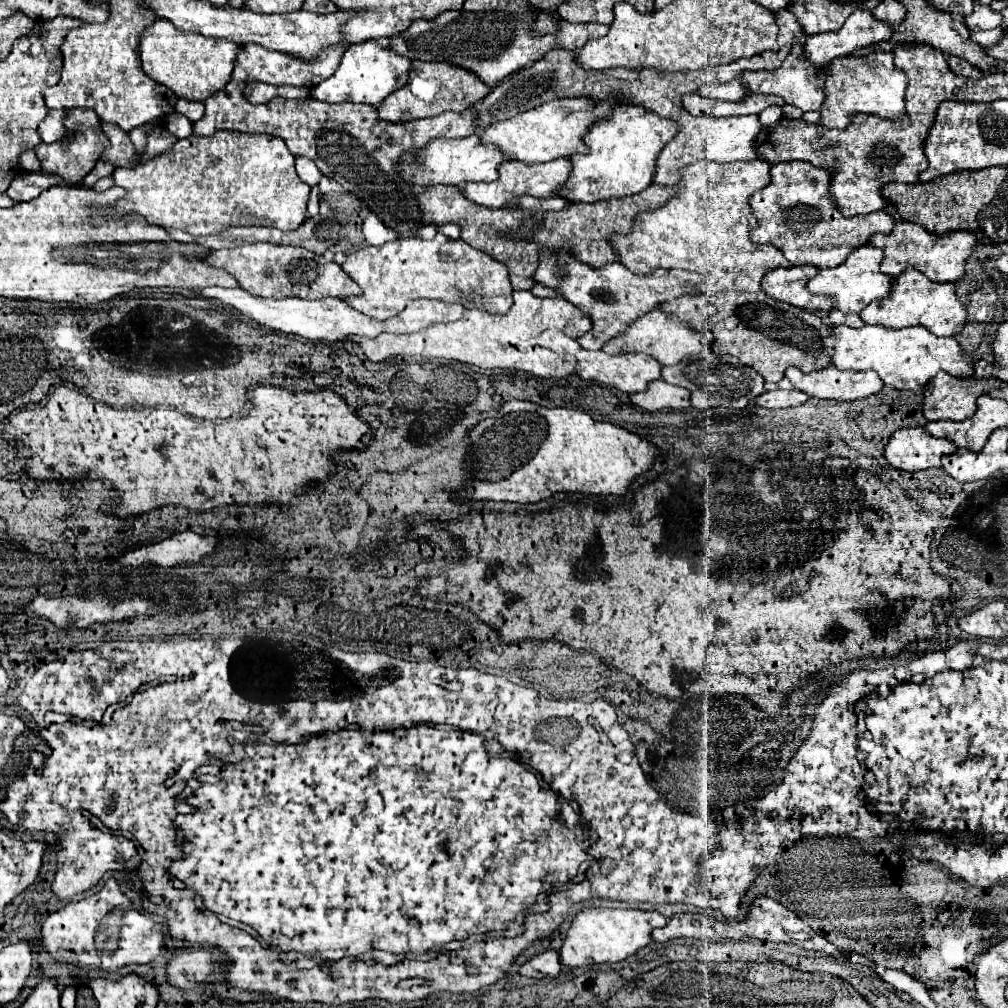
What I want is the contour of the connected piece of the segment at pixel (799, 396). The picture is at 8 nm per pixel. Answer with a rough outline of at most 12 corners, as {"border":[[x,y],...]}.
{"border":[[774,390],[756,398],[762,408],[792,408],[810,396],[800,390]]}

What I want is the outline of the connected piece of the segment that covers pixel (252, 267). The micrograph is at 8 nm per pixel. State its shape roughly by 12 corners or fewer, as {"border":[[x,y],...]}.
{"border":[[304,248],[208,254],[262,298],[350,298],[360,286]]}

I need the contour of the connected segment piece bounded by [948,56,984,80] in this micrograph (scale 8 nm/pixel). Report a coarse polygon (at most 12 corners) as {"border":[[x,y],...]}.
{"border":[[950,56],[950,70],[958,76],[978,80],[984,76],[980,68]]}

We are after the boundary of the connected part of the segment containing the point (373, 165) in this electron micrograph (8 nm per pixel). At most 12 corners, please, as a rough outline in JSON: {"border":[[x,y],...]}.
{"border":[[230,82],[194,134],[282,138],[398,238],[422,214],[400,158],[476,132],[476,108],[390,124],[370,104],[274,98]]}

